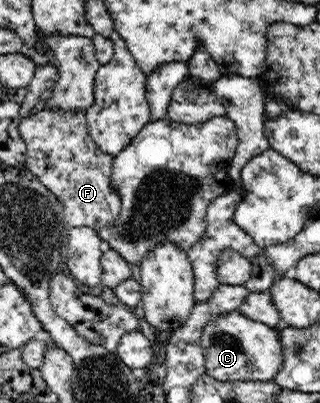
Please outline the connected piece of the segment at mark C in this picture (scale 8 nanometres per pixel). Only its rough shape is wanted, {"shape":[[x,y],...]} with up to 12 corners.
{"shape":[[237,310],[200,338],[206,373],[273,381],[284,360],[275,328]]}

